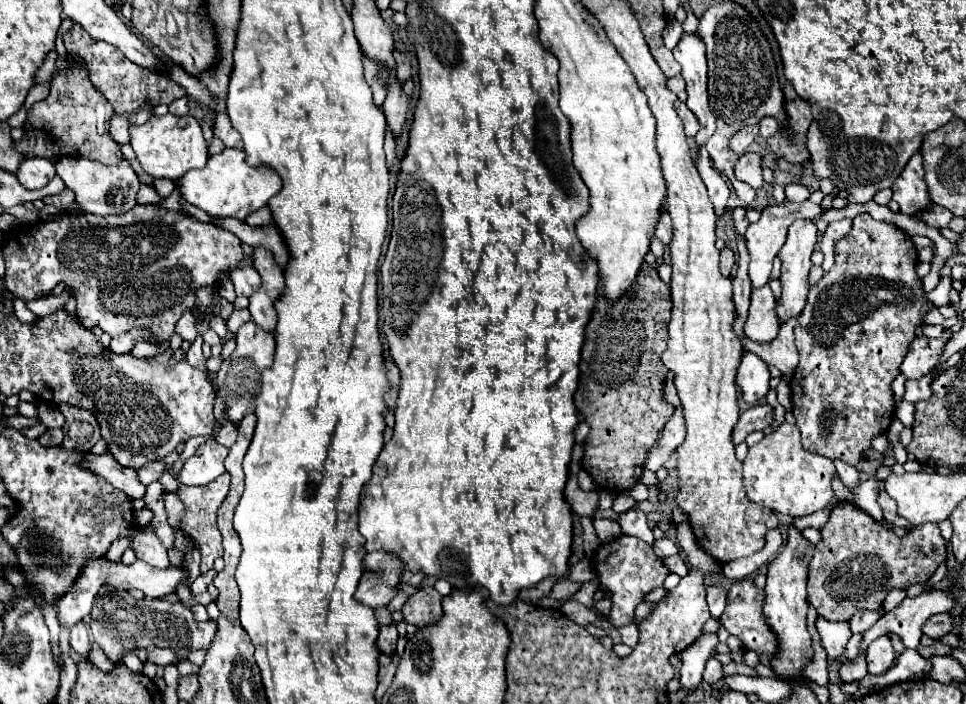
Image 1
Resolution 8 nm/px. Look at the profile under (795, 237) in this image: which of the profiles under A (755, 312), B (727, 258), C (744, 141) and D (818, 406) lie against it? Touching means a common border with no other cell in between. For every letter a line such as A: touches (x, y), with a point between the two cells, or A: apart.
A: touches (776, 313)
B: apart
C: apart
D: touches (805, 302)

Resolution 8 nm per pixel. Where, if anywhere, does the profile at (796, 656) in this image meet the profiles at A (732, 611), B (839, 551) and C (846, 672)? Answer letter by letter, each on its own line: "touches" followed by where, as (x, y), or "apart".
A: touches (769, 624)
B: touches (808, 576)
C: apart

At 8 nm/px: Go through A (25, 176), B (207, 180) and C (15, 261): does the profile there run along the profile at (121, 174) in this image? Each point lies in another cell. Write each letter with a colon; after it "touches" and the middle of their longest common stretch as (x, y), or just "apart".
A: touches (55, 168)
B: apart
C: touches (111, 214)

